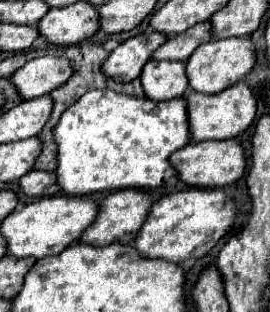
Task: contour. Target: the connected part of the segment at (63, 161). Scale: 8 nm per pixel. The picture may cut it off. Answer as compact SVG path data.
M88 91L78 99L54 127L56 141L56 179L58 187L72 197L84 197L98 191L114 191L114 189L156 189L166 179L174 175L174 169L168 163L168 157L180 147L190 143L188 131L188 115L186 101L150 101L128 95L116 95L116 91Z

